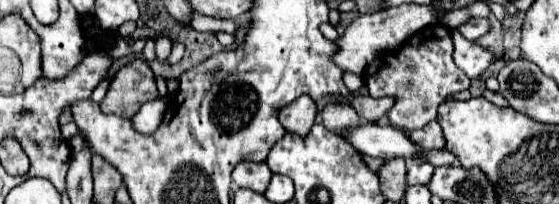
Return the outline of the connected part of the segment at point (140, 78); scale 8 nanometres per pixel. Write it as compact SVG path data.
M135 58L129 64L121 66L119 72L113 76L109 92L101 100L101 112L131 118L143 102L157 96L155 74L151 72L147 60Z

